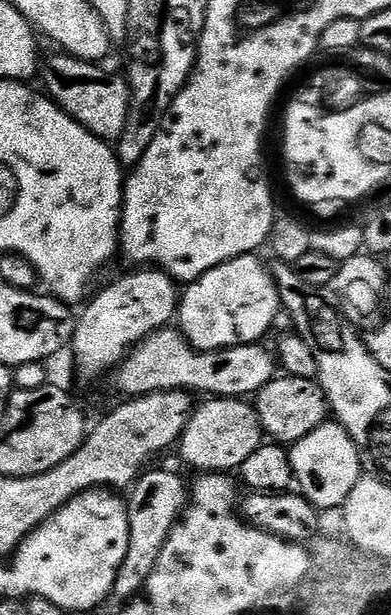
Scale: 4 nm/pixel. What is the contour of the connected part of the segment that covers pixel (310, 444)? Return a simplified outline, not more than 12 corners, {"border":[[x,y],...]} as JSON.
{"border":[[324,422],[289,453],[300,493],[340,509],[363,476],[347,430]]}

